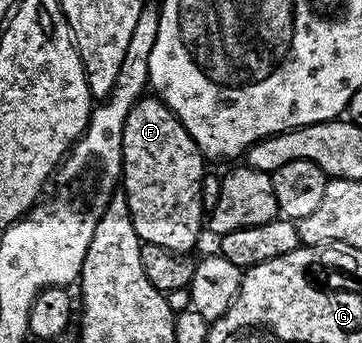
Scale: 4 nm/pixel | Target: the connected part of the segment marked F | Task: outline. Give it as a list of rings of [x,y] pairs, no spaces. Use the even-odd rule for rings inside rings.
[[[154,94],[140,96],[139,100],[133,106],[133,110],[129,110],[129,118],[125,118],[125,122],[123,123],[123,171],[121,173],[121,188],[127,195],[129,214],[132,216],[133,227],[142,240],[142,243],[165,246],[170,252],[176,254],[187,254],[192,251],[190,248],[199,240],[199,231],[204,231],[205,228],[205,209],[201,202],[201,182],[205,175],[203,163],[205,163],[203,153],[199,151],[199,147],[195,145],[193,138],[185,130],[185,126],[175,117],[173,110],[169,110],[169,106],[164,104]]]

